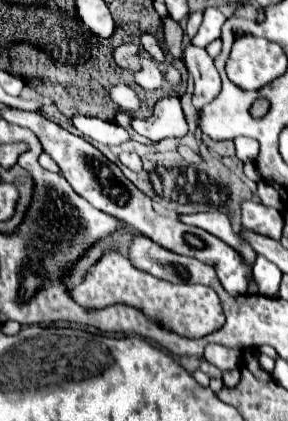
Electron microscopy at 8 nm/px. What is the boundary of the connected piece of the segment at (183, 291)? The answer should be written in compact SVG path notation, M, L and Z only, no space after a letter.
M111 250L95 266L91 266L91 270L81 280L81 286L71 288L69 294L79 306L87 310L101 310L113 304L133 306L141 310L151 322L185 338L207 336L209 332L221 328L225 322L221 302L211 288L197 284L171 284L167 280L155 278L139 268L133 268L129 258L117 250Z

